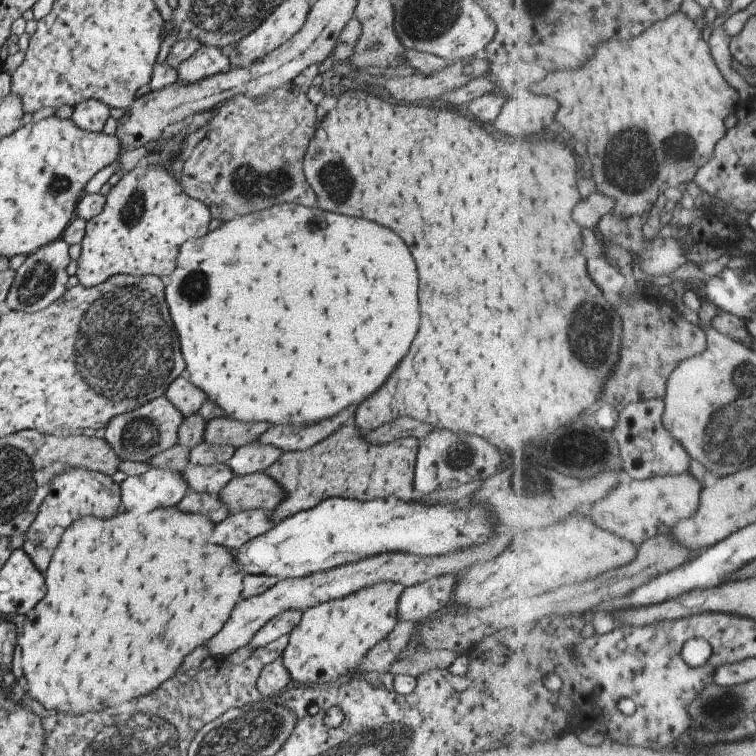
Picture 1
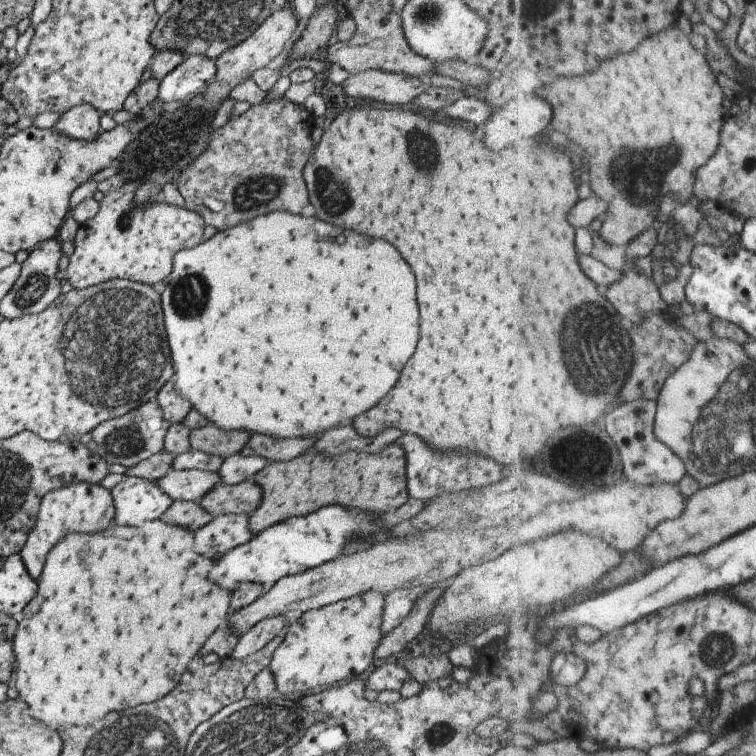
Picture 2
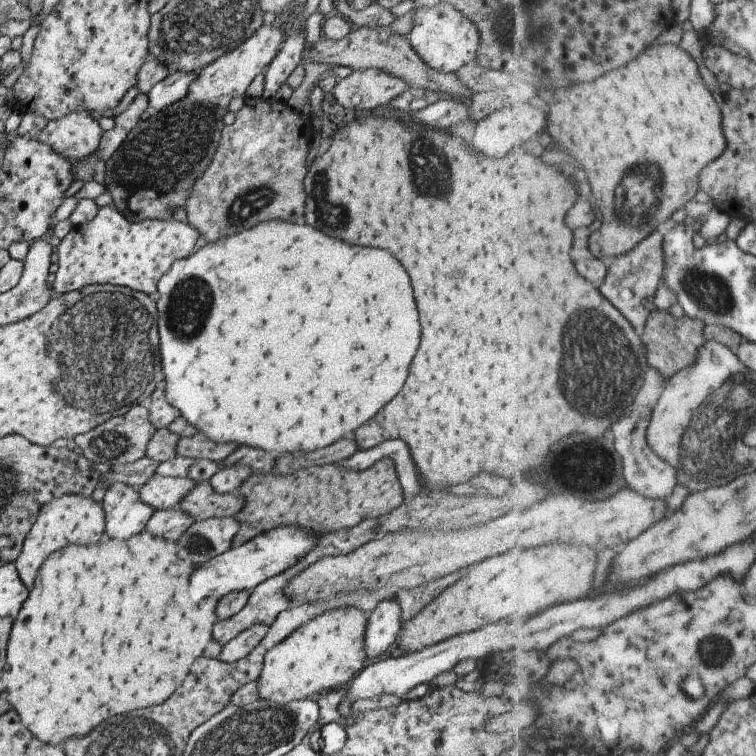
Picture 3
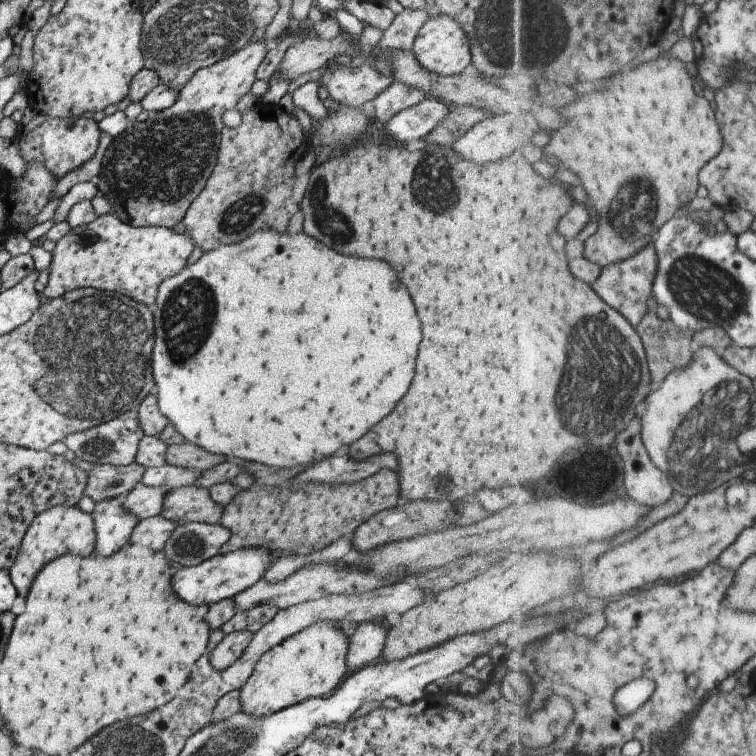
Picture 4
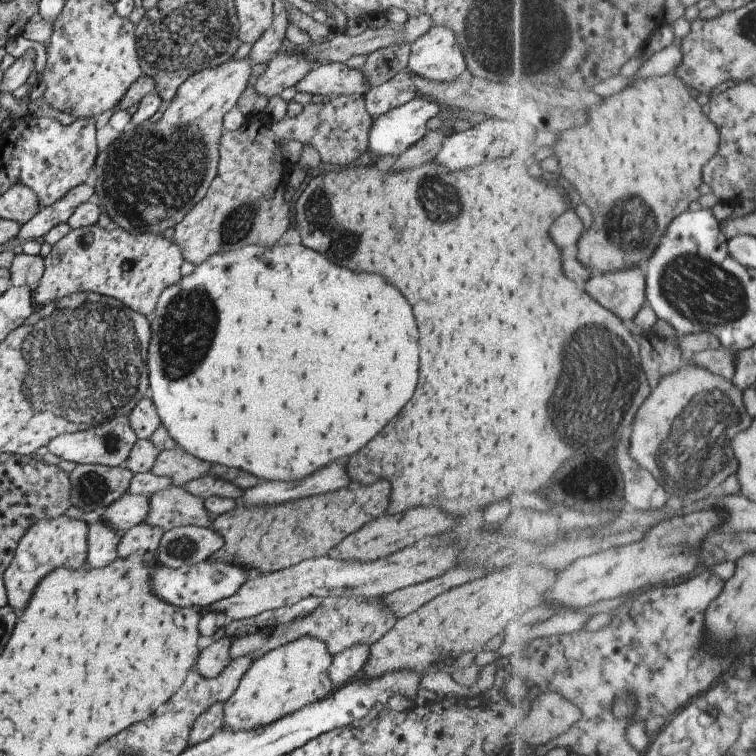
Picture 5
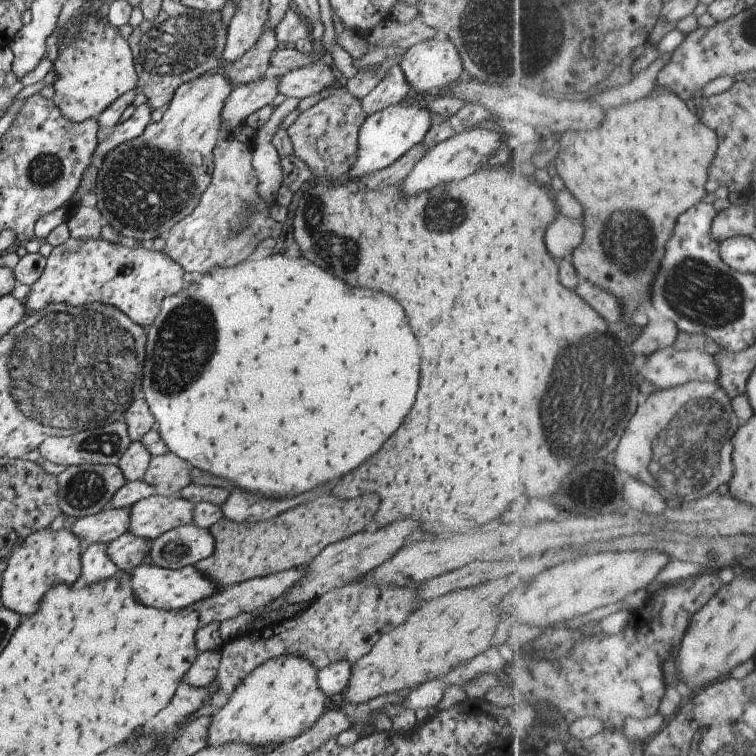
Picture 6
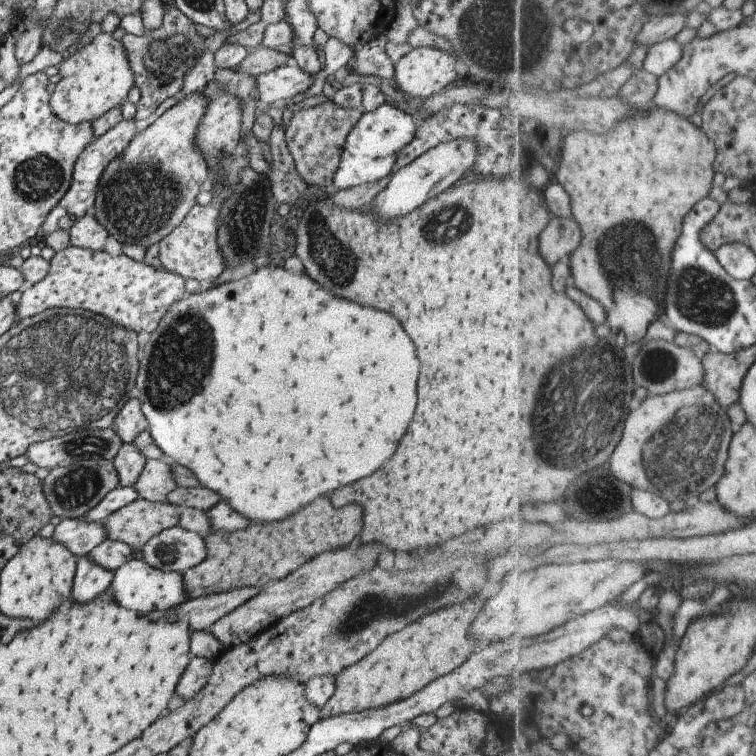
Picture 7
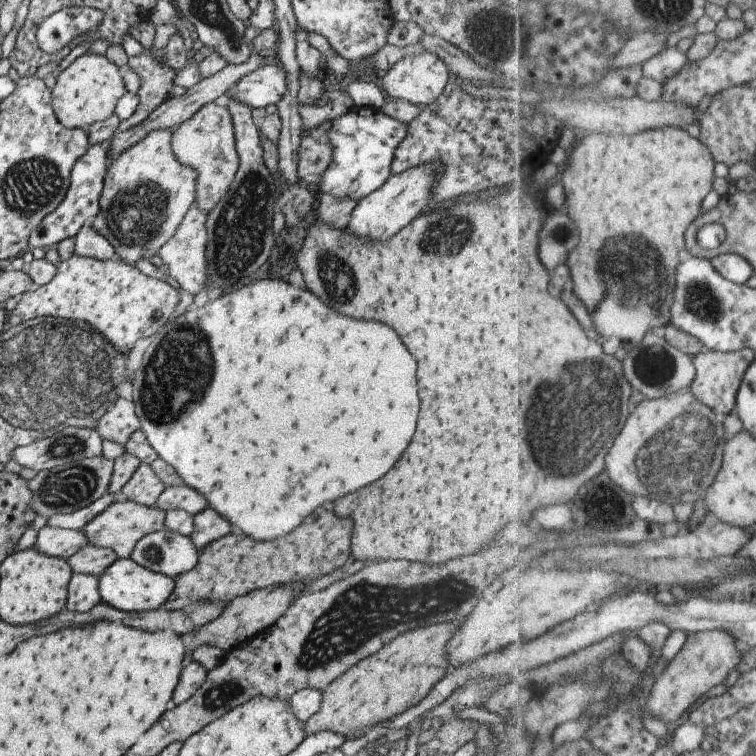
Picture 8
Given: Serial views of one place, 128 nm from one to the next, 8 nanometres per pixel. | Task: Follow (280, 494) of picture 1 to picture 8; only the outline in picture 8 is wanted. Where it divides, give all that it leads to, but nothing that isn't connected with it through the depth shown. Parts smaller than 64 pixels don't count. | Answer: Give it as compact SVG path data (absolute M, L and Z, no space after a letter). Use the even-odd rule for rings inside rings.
M120 498L92 518L81 530L86 534L89 545L109 548L119 559L129 559L135 543L143 535L158 531L164 526L165 513L157 506L146 507Z

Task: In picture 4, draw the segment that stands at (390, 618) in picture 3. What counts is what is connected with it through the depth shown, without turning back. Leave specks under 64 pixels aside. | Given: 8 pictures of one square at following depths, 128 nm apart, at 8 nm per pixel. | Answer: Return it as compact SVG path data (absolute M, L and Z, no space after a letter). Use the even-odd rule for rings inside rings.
M381 618L370 619L369 621L361 621L356 624L354 633L348 638L348 647L344 656L346 665L348 666L348 674L359 670L369 662L373 662L377 656L382 654L383 645L389 628L382 627L379 622Z

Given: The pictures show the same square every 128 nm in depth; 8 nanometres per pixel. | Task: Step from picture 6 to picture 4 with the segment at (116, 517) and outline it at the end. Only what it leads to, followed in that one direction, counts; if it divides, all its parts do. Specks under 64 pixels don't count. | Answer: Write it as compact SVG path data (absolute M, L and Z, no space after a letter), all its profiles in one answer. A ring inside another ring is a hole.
M139 483L122 498L122 505L138 520L154 517L159 515L162 510L166 492L167 490L163 490L161 487L150 487Z

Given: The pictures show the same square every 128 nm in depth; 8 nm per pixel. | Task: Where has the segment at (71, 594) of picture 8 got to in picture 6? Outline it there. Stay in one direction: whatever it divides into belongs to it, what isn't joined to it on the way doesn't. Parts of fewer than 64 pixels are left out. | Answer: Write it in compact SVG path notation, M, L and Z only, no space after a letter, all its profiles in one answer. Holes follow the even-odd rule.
M89 543L80 554L80 575L87 585L113 576L118 568L106 553L107 543Z

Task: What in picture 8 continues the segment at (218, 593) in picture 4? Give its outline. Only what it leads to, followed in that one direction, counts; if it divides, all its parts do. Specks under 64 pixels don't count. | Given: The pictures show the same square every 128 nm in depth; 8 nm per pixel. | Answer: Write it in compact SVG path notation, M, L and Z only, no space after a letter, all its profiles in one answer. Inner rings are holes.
M117 559L98 578L98 593L101 602L125 612L159 608L169 598L173 589L174 578L139 566L131 559Z

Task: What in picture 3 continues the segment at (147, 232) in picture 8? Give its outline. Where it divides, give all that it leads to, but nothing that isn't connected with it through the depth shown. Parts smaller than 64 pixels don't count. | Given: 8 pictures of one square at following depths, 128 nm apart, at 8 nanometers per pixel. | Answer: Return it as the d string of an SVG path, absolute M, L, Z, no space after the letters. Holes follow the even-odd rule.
M261 25L246 38L237 48L226 52L204 66L197 72L193 82L188 86L187 94L177 102L158 110L153 116L137 121L129 131L121 146L104 162L100 168L104 173L103 186L111 193L112 205L117 212L125 215L129 222L139 222L145 219L167 219L171 217L174 206L183 207L184 200L192 188L193 182L209 164L219 135L224 125L221 118L227 112L227 104L233 98L245 98L244 92L261 71L273 60L281 46L281 38L287 33L286 26Z

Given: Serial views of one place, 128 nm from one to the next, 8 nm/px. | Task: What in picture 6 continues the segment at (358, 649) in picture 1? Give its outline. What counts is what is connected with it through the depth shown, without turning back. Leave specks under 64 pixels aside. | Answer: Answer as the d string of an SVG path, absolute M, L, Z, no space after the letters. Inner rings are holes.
M284 654L262 662L243 677L219 712L211 715L207 746L239 741L242 745L273 748L309 730L325 706L326 696L318 687L317 673L316 666L298 654Z

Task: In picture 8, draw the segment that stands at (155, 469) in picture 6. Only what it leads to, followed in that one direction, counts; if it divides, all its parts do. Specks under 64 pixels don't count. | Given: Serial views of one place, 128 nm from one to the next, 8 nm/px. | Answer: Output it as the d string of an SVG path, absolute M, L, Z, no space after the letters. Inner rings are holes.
M140 463L132 477L120 490L121 498L146 507L153 507L166 486L153 472L150 464Z

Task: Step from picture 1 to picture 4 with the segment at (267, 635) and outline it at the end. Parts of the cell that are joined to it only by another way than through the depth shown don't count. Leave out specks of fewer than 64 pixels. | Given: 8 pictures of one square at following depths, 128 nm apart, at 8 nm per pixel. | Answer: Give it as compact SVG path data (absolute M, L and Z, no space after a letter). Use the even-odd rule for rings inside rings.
M235 631L226 634L207 654L215 670L223 670L233 664L245 650L254 635L251 631Z

